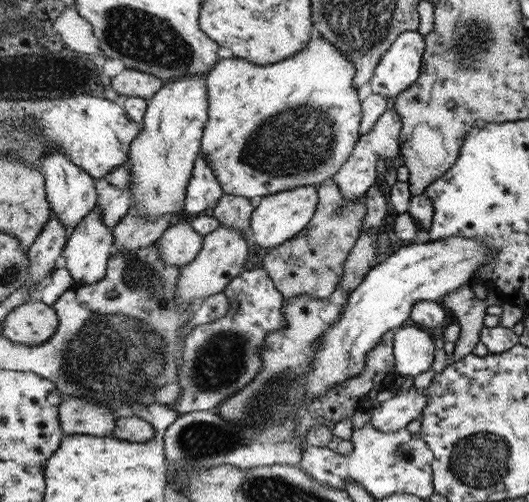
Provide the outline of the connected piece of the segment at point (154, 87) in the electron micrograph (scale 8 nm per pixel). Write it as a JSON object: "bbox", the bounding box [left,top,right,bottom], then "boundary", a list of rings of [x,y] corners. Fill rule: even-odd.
{"bbox":[111,68,164,100],"boundary":[[[125,68],[112,78],[111,85],[121,98],[141,97],[148,100],[160,91],[164,81],[151,73]]]}

